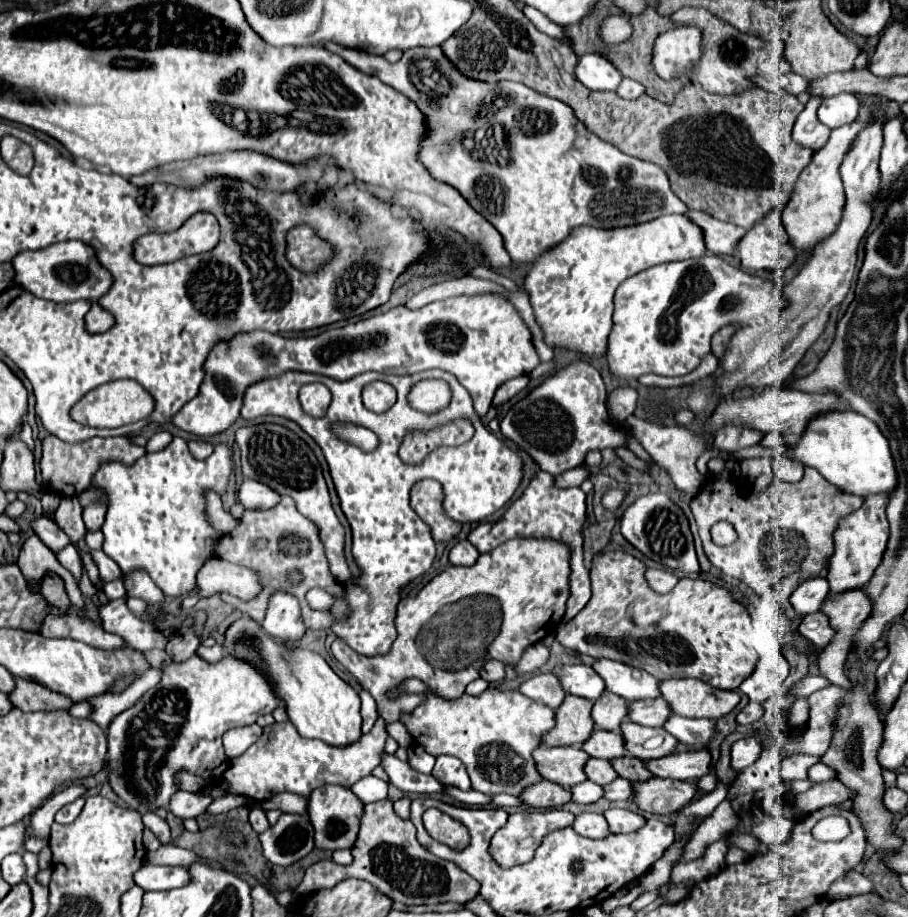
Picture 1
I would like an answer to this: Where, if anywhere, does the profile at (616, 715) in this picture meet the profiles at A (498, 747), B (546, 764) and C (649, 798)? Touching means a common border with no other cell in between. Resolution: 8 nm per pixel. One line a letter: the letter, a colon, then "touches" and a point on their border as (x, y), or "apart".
A: apart
B: apart
C: apart

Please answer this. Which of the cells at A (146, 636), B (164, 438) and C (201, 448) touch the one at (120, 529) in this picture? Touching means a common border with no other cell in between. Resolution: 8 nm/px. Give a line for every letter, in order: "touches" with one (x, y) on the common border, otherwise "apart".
A: touches (117, 598)
B: touches (162, 448)
C: touches (194, 456)

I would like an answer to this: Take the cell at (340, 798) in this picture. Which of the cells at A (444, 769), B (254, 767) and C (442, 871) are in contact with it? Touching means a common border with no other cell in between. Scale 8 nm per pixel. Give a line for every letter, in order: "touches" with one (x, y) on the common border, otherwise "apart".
A: apart
B: touches (327, 785)
C: touches (359, 826)

